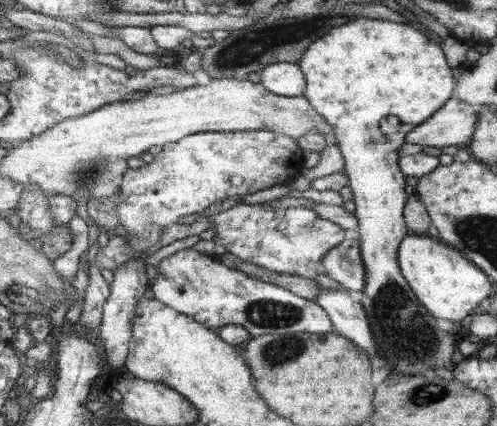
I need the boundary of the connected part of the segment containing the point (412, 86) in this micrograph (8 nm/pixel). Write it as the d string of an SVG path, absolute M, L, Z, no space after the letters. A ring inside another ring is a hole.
M358 18L328 30L320 39L312 42L298 64L307 79L305 96L333 128L337 145L345 158L344 173L349 178L349 187L353 192L352 200L359 219L361 249L366 264L367 283L360 300L371 319L376 342L378 346L384 347L384 355L388 355L388 359L392 359L396 369L402 373L443 372L458 349L456 337L460 337L460 334L452 335L440 329L437 317L418 299L400 267L399 246L411 233L404 215L409 193L407 176L400 168L401 148L407 143L410 131L428 122L455 95L457 79L444 54L444 48L410 24L396 20ZM390 115L400 117L400 127L388 137L380 128L380 121Z

